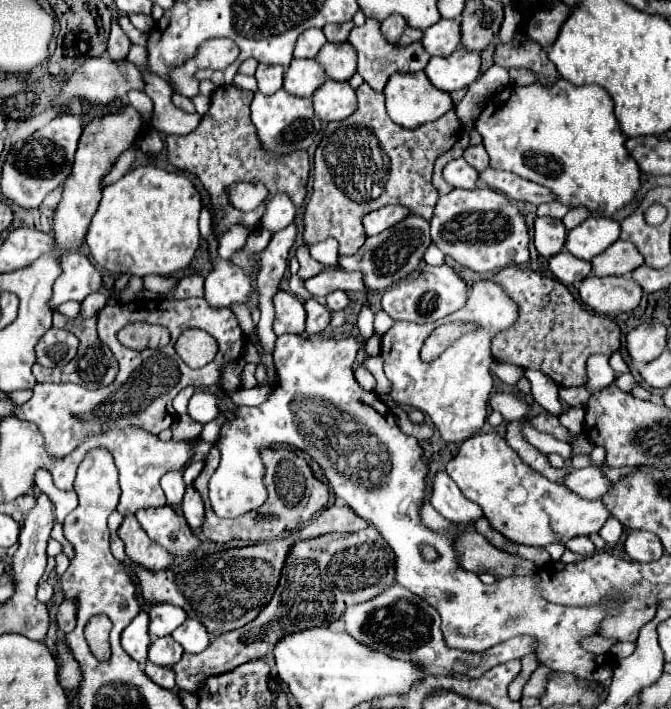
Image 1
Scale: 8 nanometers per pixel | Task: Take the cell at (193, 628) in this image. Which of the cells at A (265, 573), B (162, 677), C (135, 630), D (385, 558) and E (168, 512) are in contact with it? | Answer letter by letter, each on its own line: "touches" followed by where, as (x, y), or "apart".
A: touches (201, 624)
B: apart
C: apart
D: touches (202, 650)
E: apart

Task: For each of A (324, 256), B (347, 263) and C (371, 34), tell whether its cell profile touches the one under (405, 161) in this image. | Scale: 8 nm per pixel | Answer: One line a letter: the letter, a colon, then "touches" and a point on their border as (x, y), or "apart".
A: touches (325, 239)
B: touches (356, 250)
C: touches (372, 88)

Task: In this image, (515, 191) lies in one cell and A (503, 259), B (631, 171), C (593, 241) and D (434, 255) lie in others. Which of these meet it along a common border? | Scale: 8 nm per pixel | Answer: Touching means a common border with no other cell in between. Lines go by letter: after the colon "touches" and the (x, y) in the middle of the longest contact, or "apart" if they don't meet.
A: touches (496, 190)
B: touches (526, 178)
C: apart
D: apart

